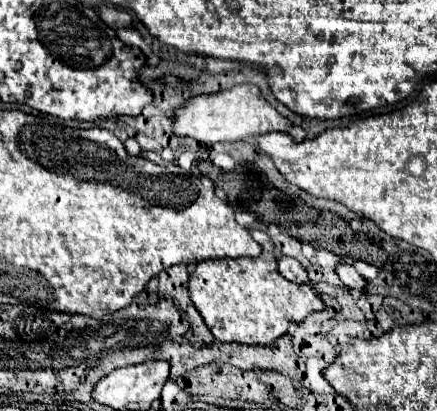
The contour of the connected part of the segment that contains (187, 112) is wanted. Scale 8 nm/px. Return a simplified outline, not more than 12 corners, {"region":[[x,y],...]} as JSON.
{"region":[[255,85],[185,101],[173,133],[199,143],[281,131],[281,117]]}

